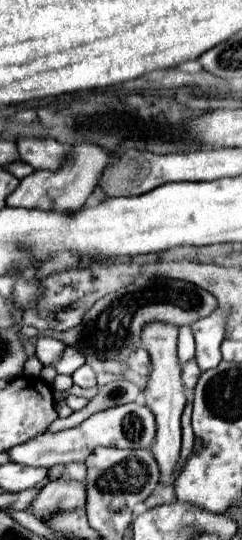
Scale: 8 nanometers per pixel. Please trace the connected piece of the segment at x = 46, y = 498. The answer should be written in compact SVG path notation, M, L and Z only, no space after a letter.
M58 478L40 490L40 494L34 498L30 506L30 512L40 520L48 520L56 512L84 508L84 504L86 504L86 486L82 482Z

